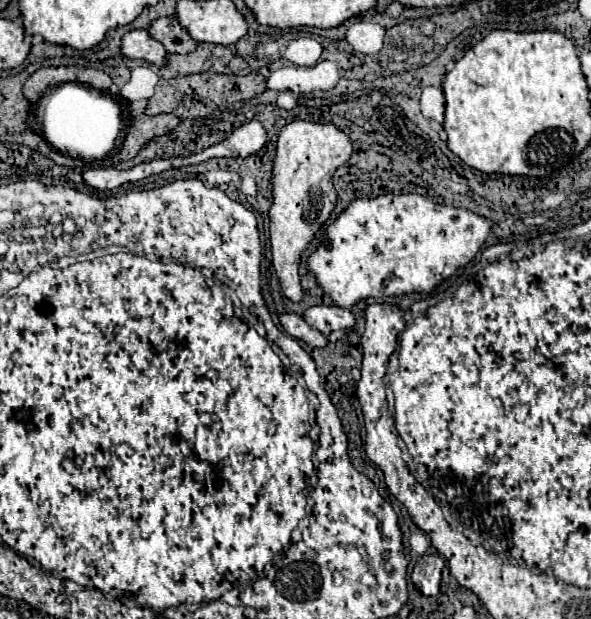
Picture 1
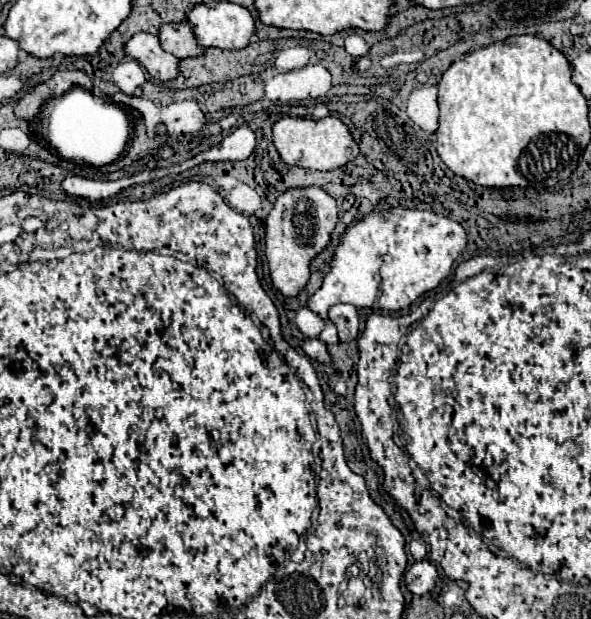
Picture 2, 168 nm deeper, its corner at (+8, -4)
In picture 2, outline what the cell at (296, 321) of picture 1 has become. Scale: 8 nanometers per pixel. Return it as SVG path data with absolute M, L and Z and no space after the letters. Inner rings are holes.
M304 339L300 347L304 349L304 353L308 357L312 357L312 359L316 359L320 363L330 363L330 355L326 351L326 343L322 343L320 339Z

